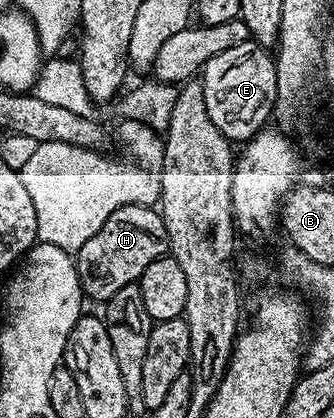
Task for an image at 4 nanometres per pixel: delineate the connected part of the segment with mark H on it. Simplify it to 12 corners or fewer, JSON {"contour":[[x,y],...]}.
{"contour":[[127,204],[75,252],[97,302],[169,255],[155,207]]}

